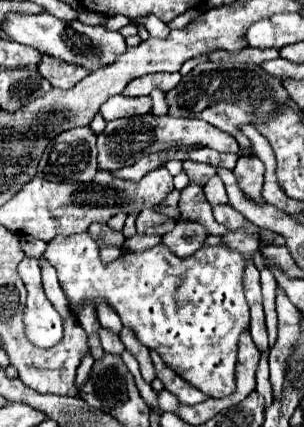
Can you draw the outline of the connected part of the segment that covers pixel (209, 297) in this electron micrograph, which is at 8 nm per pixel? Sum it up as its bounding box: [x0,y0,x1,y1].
[18,231,250,397]

